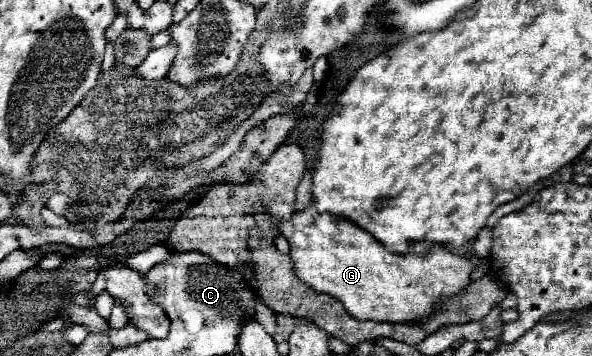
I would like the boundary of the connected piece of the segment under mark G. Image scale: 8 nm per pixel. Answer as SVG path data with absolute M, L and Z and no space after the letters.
M315 200L289 220L279 220L279 232L291 246L295 276L317 292L329 294L359 320L413 322L431 314L441 296L459 294L471 282L471 262L449 252L443 244L433 244L423 256L415 252L415 242L407 254L389 252L369 232L347 218L317 212Z

